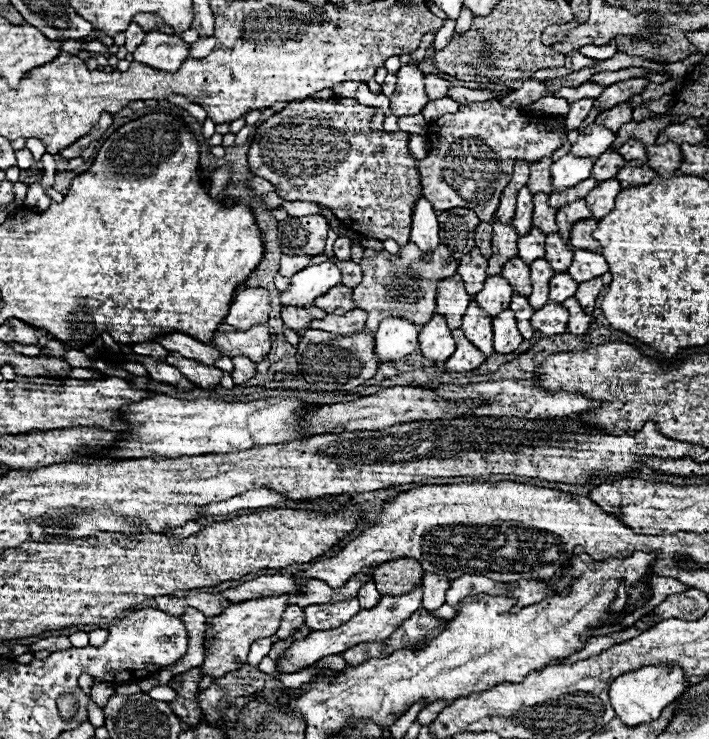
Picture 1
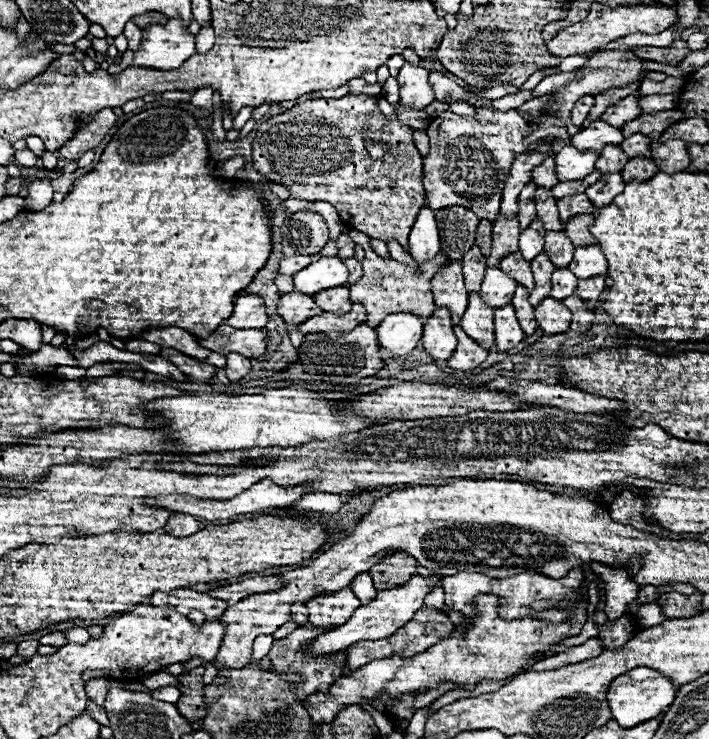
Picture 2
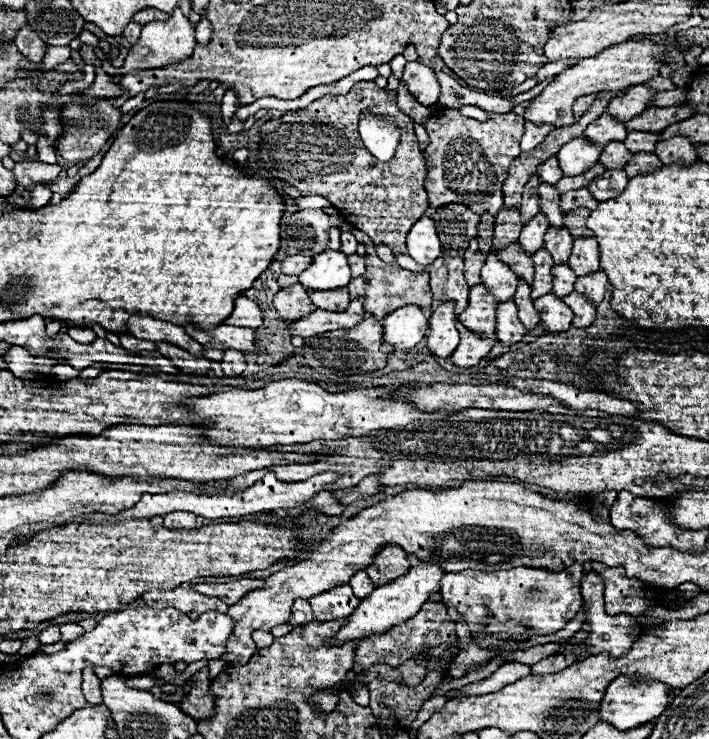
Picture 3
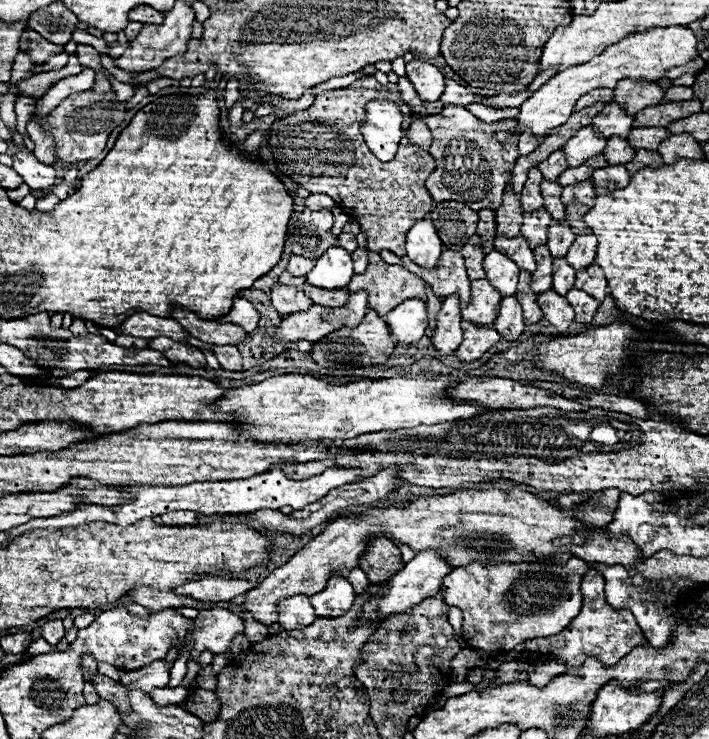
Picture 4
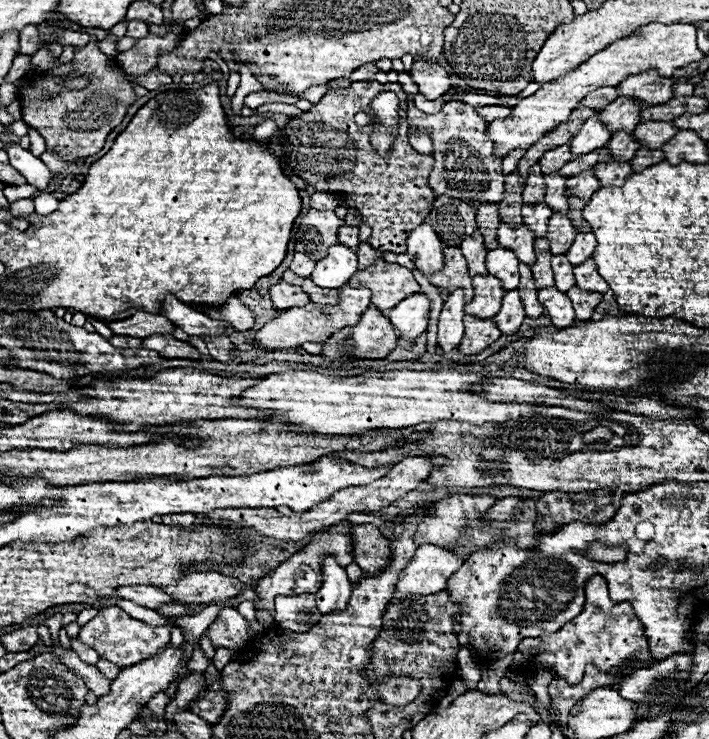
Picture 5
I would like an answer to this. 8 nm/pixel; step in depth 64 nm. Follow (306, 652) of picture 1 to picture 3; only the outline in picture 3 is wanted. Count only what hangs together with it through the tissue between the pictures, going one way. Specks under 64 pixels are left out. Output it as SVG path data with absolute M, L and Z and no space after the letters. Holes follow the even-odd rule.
M418 562L418 566L414 566L410 572L406 572L406 576L402 576L402 578L382 586L382 588L376 588L366 600L362 600L360 606L348 618L348 622L332 638L328 638L326 644L328 646L338 646L338 644L346 644L350 640L380 636L380 634L388 632L390 628L394 628L396 624L402 624L404 620L414 616L414 612L420 610L420 606L428 600L430 594L440 590L442 576L444 576L444 572L440 570L438 564Z

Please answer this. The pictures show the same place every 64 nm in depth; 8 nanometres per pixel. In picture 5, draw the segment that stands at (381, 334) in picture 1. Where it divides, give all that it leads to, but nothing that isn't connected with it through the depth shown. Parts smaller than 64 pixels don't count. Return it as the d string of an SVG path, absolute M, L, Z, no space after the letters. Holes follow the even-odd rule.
M414 294L398 302L386 316L394 324L394 330L398 330L400 338L416 340L420 334L426 332L428 312L430 300L426 298L426 294Z

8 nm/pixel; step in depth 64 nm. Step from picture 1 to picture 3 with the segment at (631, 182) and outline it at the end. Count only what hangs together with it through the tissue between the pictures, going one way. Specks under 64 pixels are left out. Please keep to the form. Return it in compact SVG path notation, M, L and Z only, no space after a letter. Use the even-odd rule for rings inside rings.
M640 152L640 154L634 154L630 158L630 162L624 166L624 172L626 172L628 178L634 178L634 176L640 176L640 174L646 174L646 172L654 172L658 168L662 168L662 162L658 160L658 156Z

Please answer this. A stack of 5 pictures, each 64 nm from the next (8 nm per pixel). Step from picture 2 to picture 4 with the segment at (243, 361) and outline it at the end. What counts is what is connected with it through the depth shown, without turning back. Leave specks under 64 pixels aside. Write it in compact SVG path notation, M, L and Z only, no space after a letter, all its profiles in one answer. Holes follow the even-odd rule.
M212 346L212 350L216 352L216 358L224 370L230 372L242 370L242 356L236 346Z

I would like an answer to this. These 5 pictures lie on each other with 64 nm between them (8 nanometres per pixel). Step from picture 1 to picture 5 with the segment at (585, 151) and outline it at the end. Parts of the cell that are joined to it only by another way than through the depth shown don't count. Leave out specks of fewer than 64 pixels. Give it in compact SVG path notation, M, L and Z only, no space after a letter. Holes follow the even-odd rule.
M616 98L614 102L610 102L608 106L604 106L600 110L600 120L606 124L606 128L610 132L632 132L638 126L638 112L642 112L640 102L630 100L630 98Z

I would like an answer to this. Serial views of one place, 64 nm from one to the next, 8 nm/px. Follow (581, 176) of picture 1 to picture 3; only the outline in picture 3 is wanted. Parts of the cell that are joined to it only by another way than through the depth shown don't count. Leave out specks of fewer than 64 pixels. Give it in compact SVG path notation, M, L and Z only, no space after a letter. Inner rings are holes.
M578 136L570 140L568 144L564 144L556 156L564 176L578 176L590 170L598 162L600 152L602 152L600 146L588 144L582 136Z

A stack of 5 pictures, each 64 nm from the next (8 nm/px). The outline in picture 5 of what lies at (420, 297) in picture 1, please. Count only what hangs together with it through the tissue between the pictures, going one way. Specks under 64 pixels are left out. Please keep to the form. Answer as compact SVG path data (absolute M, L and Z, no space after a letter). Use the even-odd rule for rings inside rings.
M382 258L374 260L366 270L356 272L348 284L352 288L368 288L372 292L372 306L380 312L388 312L398 304L398 300L402 302L406 296L420 292L412 270L384 262Z

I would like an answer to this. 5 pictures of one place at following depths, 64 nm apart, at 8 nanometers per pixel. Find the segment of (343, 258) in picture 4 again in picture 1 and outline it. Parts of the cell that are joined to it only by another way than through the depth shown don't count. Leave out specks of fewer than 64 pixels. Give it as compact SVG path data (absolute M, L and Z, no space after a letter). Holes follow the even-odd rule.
M322 262L306 266L292 276L290 288L280 294L282 306L308 306L322 294L326 294L334 284L340 284L342 274L334 262Z

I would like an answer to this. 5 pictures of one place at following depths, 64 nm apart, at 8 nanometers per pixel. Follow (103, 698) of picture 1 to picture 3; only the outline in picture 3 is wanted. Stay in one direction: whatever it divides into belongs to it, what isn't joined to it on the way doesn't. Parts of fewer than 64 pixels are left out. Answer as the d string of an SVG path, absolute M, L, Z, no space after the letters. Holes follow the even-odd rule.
M92 668L84 670L84 682L82 682L82 690L84 696L90 704L102 704L102 680L96 678L96 674L92 672Z

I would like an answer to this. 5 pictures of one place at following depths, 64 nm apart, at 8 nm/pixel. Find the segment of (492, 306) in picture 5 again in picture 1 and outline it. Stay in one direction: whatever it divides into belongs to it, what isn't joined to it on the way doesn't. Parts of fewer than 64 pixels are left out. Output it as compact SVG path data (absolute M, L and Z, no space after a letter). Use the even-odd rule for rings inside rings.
M470 304L470 308L464 314L464 322L462 322L462 332L466 334L466 338L480 348L480 352L490 358L492 356L492 324L490 324L490 316L484 316L482 310L474 304Z

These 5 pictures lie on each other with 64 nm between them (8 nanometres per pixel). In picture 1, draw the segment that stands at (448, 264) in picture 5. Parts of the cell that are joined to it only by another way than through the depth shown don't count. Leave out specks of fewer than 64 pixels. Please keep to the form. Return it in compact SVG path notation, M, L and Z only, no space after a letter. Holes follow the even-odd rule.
M454 274L452 278L446 278L438 284L438 296L436 296L436 314L442 314L450 326L450 330L456 330L462 326L462 316L470 304L470 296L464 290L462 278Z

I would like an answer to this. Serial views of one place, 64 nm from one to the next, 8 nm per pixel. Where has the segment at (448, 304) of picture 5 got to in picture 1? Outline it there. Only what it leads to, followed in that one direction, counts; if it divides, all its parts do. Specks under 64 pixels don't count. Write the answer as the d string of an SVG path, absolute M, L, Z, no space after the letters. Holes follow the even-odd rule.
M434 314L434 318L422 326L418 344L420 344L422 356L434 362L446 362L456 348L444 316L438 316L438 314Z

